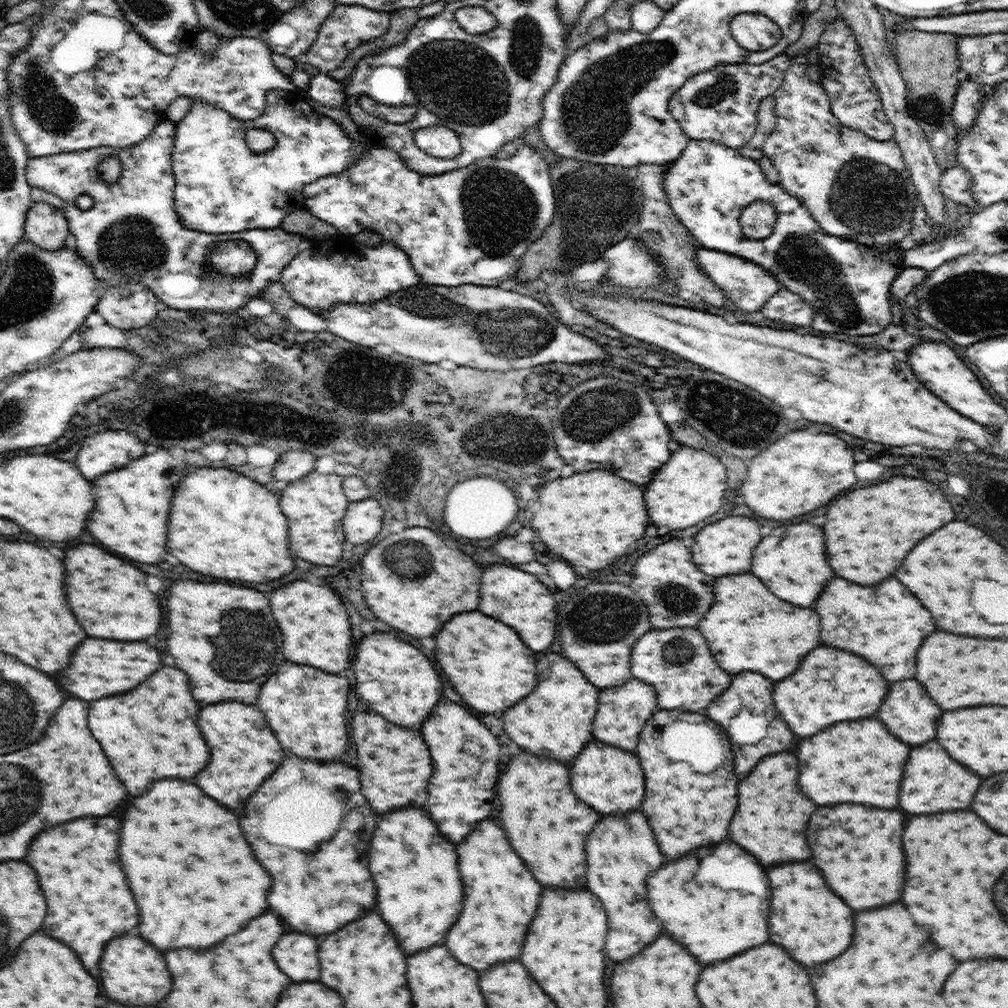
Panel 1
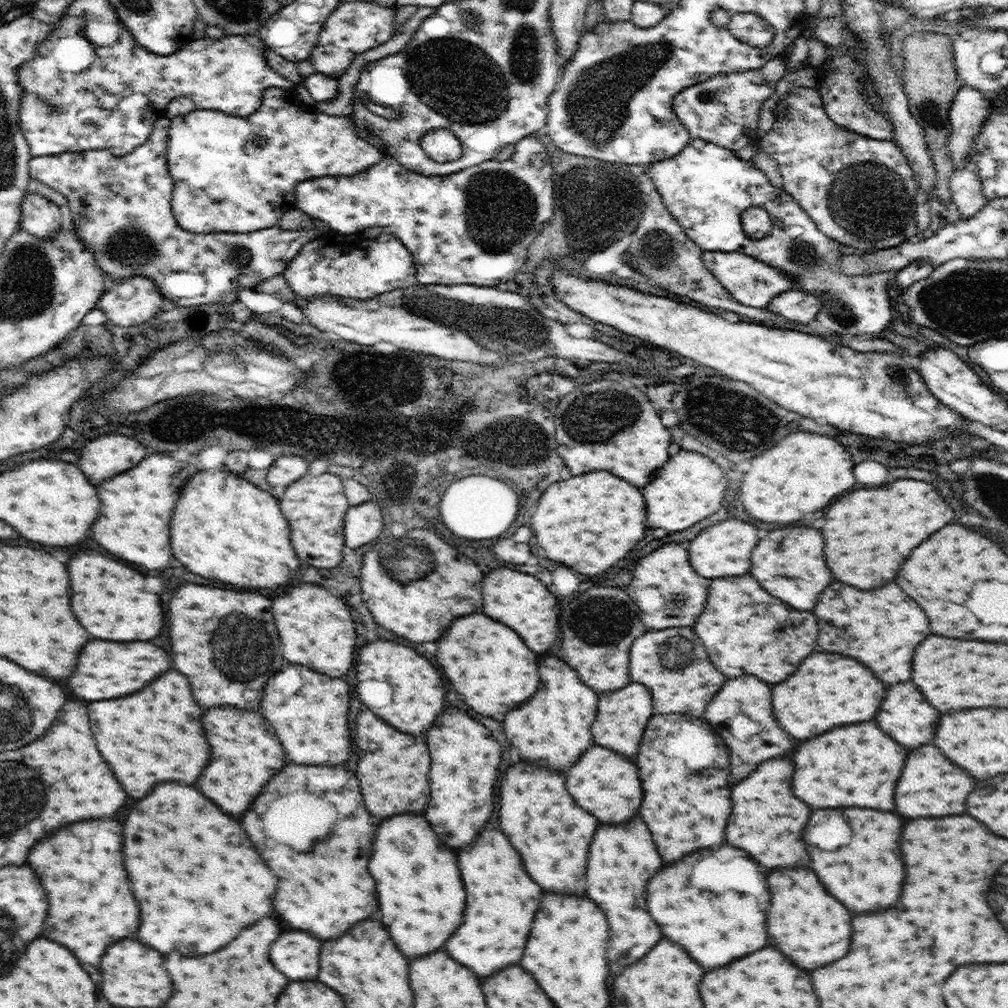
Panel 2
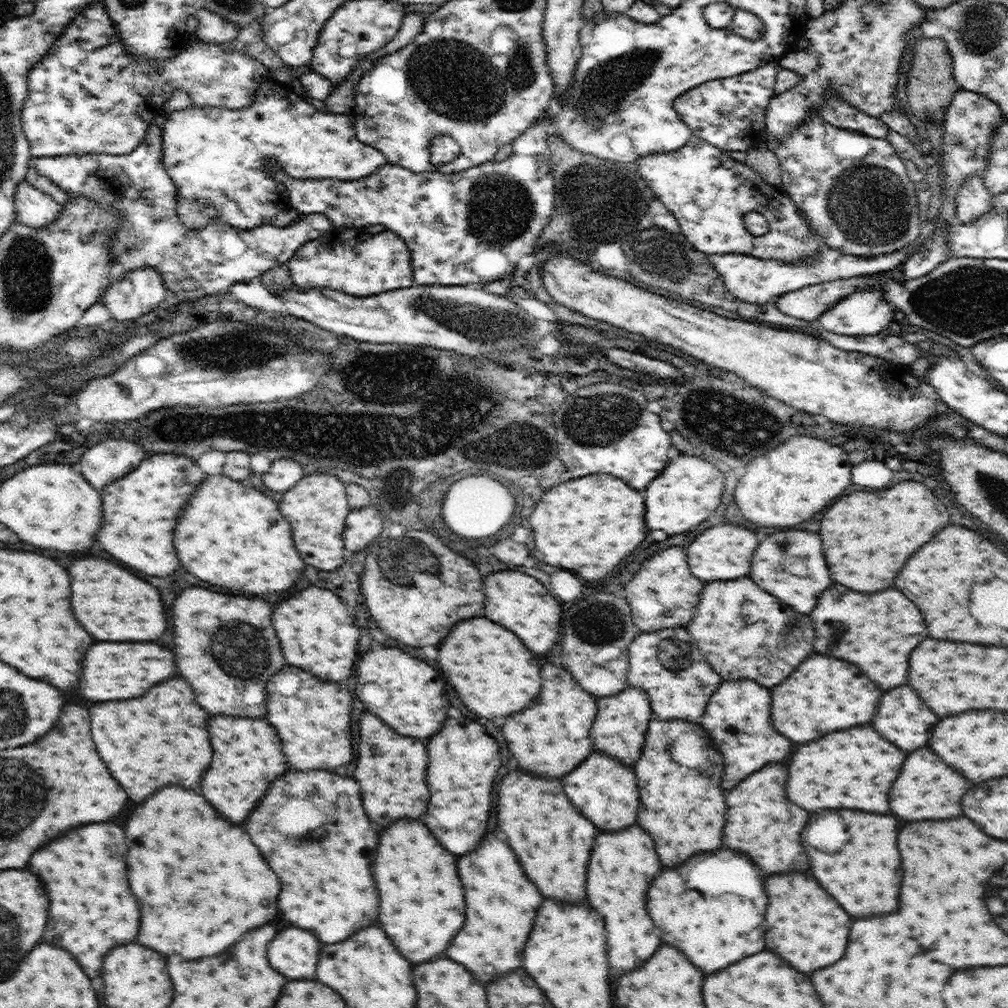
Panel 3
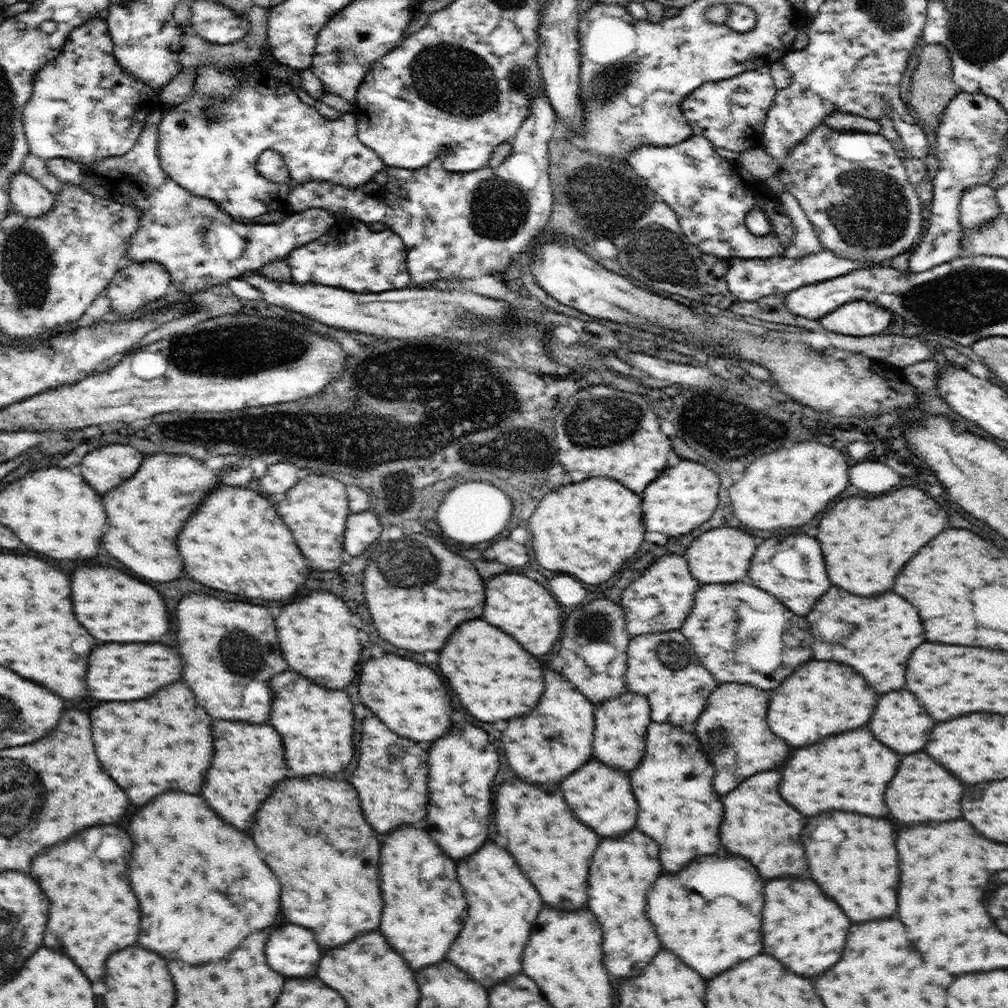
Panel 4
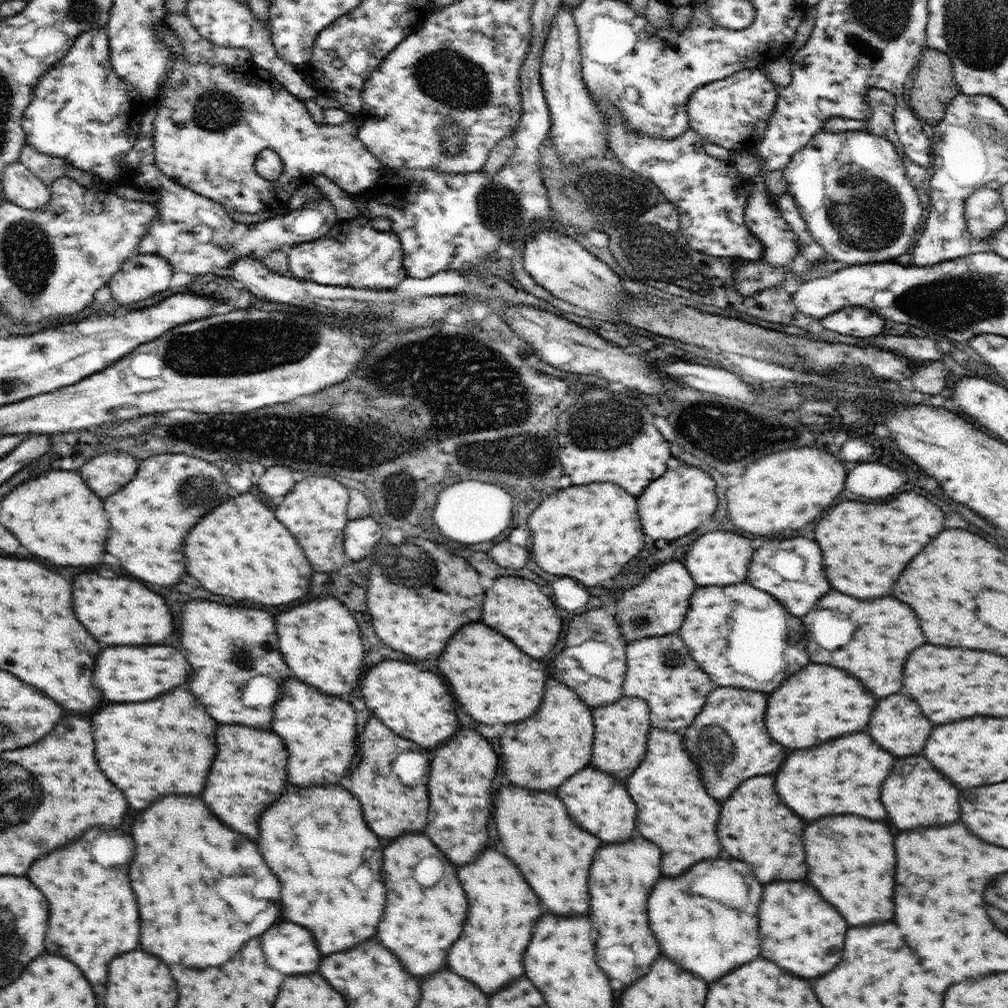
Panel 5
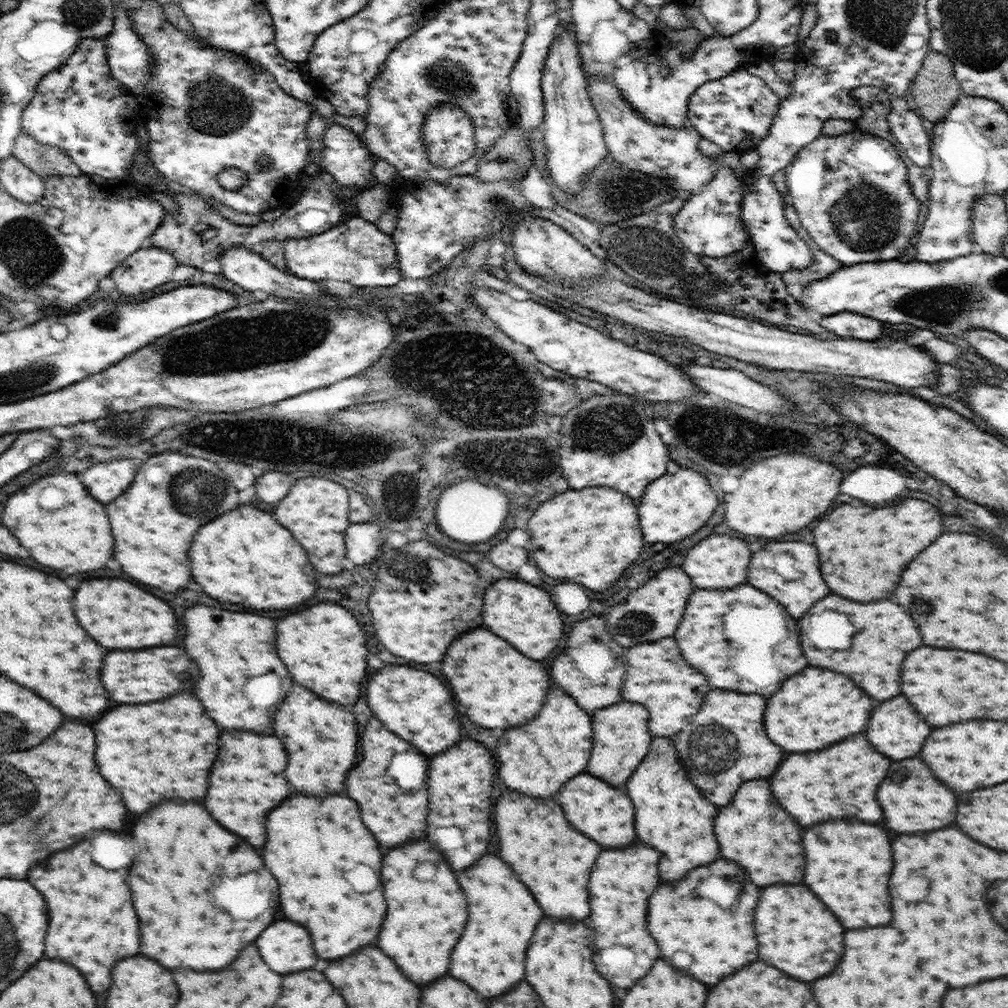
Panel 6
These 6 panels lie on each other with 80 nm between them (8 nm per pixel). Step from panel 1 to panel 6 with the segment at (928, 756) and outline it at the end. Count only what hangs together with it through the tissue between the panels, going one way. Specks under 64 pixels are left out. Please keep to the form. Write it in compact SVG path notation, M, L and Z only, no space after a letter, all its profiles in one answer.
M920 758L892 762L886 780L878 790L878 802L884 810L884 822L892 832L914 834L944 828L956 818L956 794L950 792L936 776L932 776L928 764Z

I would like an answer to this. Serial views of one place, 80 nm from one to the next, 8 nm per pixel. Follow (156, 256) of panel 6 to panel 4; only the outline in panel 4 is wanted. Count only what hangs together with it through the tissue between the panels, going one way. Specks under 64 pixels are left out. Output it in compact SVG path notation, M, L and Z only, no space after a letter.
M125 256L104 293L118 314L130 314L162 298L170 286L170 273L158 261L134 262Z

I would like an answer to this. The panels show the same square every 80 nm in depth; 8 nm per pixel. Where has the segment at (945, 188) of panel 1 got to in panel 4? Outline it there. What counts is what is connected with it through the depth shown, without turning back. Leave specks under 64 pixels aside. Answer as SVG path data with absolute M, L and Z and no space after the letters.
M989 184L974 185L960 199L960 224L968 230L981 227L996 219L999 210L995 190Z

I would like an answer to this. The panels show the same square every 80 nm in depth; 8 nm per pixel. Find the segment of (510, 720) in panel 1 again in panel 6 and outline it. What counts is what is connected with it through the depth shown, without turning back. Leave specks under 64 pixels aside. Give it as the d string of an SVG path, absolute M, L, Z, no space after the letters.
M550 686L548 700L538 716L520 728L510 728L498 740L498 774L512 790L528 796L552 798L564 782L586 770L592 752L592 718L578 708L572 696Z

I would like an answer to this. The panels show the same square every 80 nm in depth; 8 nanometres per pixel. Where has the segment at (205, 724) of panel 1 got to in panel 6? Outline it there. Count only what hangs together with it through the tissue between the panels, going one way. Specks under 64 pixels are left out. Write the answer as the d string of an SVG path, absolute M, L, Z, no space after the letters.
M224 730L220 734L220 750L210 772L210 786L204 800L208 812L224 828L246 838L248 844L260 850L266 842L264 822L268 812L290 796L284 776L286 762L288 754L276 736L258 736L248 730Z

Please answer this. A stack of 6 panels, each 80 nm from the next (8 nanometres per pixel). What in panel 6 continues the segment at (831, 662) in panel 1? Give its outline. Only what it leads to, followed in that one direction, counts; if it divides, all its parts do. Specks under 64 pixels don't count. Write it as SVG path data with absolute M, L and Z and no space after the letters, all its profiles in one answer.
M806 668L788 678L768 700L764 726L768 738L786 752L810 752L828 748L862 730L872 716L872 700L850 678L826 668Z

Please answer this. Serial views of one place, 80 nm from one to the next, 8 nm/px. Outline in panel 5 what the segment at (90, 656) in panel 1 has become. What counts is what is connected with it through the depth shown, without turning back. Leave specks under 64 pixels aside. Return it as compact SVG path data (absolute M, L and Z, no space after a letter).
M108 646L96 658L94 684L104 698L114 702L142 702L186 682L190 666L184 654L172 646Z

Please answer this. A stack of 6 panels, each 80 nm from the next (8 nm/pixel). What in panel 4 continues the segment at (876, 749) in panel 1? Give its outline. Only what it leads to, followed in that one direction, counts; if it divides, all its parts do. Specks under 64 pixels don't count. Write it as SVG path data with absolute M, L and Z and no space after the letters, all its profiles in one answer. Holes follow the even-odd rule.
M854 730L838 736L830 736L814 746L806 746L794 752L788 760L780 794L792 804L798 812L814 816L828 810L848 810L868 816L888 814L884 792L888 782L894 778L900 764L900 756L880 744L870 730ZM868 784L868 786L866 786Z

